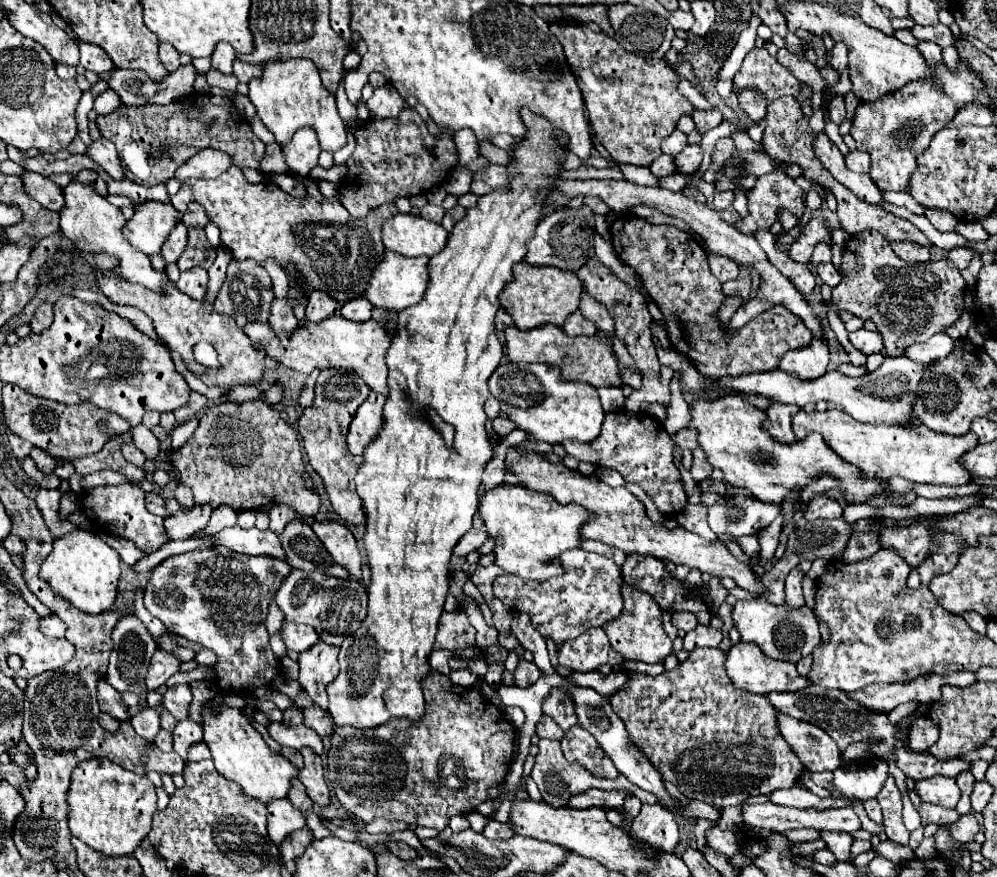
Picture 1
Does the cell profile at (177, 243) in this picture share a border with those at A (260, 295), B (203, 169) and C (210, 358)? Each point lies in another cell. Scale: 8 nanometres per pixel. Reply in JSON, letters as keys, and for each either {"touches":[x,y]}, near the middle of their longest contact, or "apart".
{"A":"apart","B":"apart","C":"apart"}

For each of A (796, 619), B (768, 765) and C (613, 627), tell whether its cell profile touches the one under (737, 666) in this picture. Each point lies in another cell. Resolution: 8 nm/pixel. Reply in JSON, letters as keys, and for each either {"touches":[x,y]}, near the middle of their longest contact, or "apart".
{"A":{"touches":[764,653]},"B":{"touches":[732,681]},"C":"apart"}

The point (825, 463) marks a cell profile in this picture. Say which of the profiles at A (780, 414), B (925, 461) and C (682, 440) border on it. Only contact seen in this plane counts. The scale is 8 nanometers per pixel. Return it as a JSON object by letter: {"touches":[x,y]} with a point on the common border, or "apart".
{"A":{"touches":[771,434]},"B":{"touches":[841,456]},"C":{"touches":[697,436]}}

